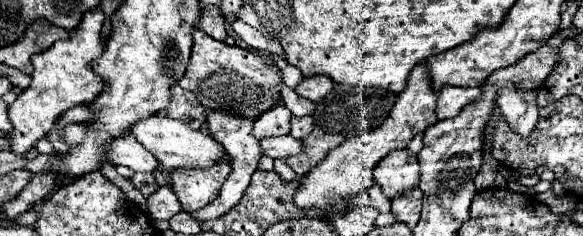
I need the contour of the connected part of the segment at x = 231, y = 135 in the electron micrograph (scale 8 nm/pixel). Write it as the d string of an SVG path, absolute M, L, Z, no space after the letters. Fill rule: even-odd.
M209 112L207 114L207 126L209 126L209 134L213 134L213 138L217 138L217 142L221 142L231 158L231 174L227 176L223 188L221 188L221 194L205 208L193 212L195 218L199 220L213 220L213 218L219 218L221 214L229 212L239 200L241 200L241 194L247 190L249 182L251 182L251 174L257 170L257 162L261 158L261 146L259 146L259 140L253 138L251 130L253 130L253 120L247 120L247 118L239 118L239 116L233 116L233 114L227 114L227 112Z

